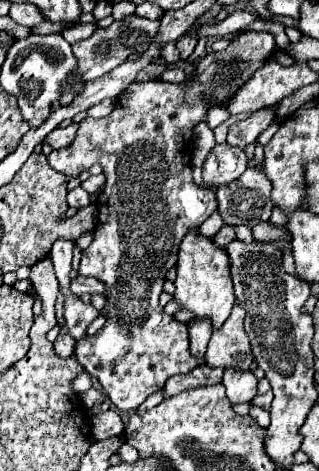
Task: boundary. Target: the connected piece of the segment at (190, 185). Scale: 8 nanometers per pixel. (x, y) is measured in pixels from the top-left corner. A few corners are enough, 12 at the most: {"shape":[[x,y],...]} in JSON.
{"shape":[[237,34],[181,84],[131,82],[49,164],[101,164],[79,364],[119,410],[205,362],[159,306],[217,210],[193,128],[275,50]]}

